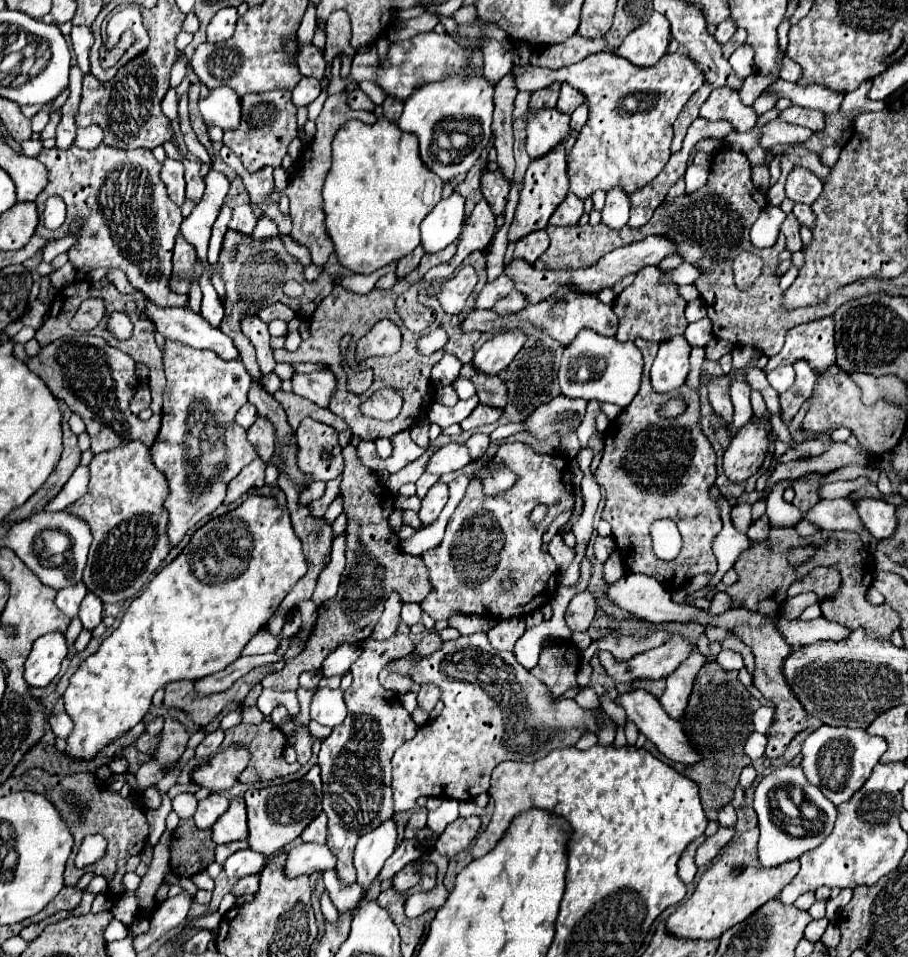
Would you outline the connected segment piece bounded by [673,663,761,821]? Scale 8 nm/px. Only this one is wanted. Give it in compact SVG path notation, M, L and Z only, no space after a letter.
M705 663L695 677L693 693L681 717L687 739L693 749L701 755L703 761L695 765L673 763L679 773L699 783L701 803L709 821L715 819L721 805L731 803L733 791L739 783L739 773L743 767L751 765L751 759L745 755L743 747L747 737L753 733L751 715L761 707L759 699L751 697L749 689L739 681L737 671L727 671L717 663Z

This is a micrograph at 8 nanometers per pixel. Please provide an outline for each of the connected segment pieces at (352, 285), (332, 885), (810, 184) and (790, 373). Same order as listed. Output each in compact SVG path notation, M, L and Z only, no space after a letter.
M397 261L385 265L385 267L369 273L369 275L357 275L357 273L355 275L347 275L347 279L341 281L341 285L349 287L349 291L353 291L353 293L369 293L375 287L375 283L377 283L377 279L381 275L385 275L389 271L395 271L395 269L397 269Z
M325 871L323 877L325 877L325 889L329 891L335 909L339 913L353 913L359 907L361 899L365 897L365 889L357 881L345 885L335 871Z
M797 167L789 175L785 191L787 191L787 197L793 199L795 203L813 205L817 201L817 197L821 195L821 191L823 191L823 183L819 181L819 177L815 177L807 169Z
M783 365L783 367L777 367L777 369L769 371L769 373L767 373L767 381L769 381L769 385L771 385L777 393L789 391L789 389L795 385L793 365Z

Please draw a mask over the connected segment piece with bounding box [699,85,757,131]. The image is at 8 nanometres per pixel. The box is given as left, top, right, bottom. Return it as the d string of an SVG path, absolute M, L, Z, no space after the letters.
M717 87L707 97L707 101L701 105L699 111L701 119L727 119L733 123L737 131L749 131L755 125L755 111L751 107L745 107L739 101L739 95L733 87Z

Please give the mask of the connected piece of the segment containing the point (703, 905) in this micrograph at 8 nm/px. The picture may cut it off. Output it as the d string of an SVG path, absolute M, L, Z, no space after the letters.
M759 827L745 831L739 839L725 847L719 859L715 859L715 863L705 869L689 901L681 903L667 919L669 933L689 939L717 939L731 925L745 921L745 917L749 917L763 903L779 897L781 889L797 875L799 861L793 859L773 869L761 867L757 859L757 839Z

